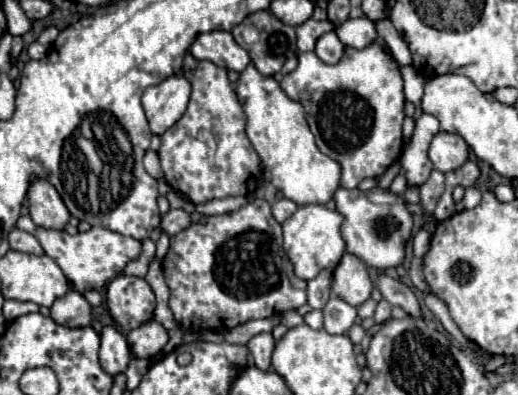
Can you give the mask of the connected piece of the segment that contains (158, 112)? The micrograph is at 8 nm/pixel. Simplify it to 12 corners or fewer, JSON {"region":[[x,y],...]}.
{"region":[[171,75],[143,93],[155,135],[185,113],[191,85]]}

